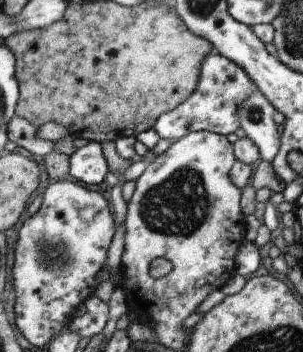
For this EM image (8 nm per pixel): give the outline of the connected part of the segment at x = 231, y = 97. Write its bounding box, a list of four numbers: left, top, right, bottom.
[152,50,254,140]

